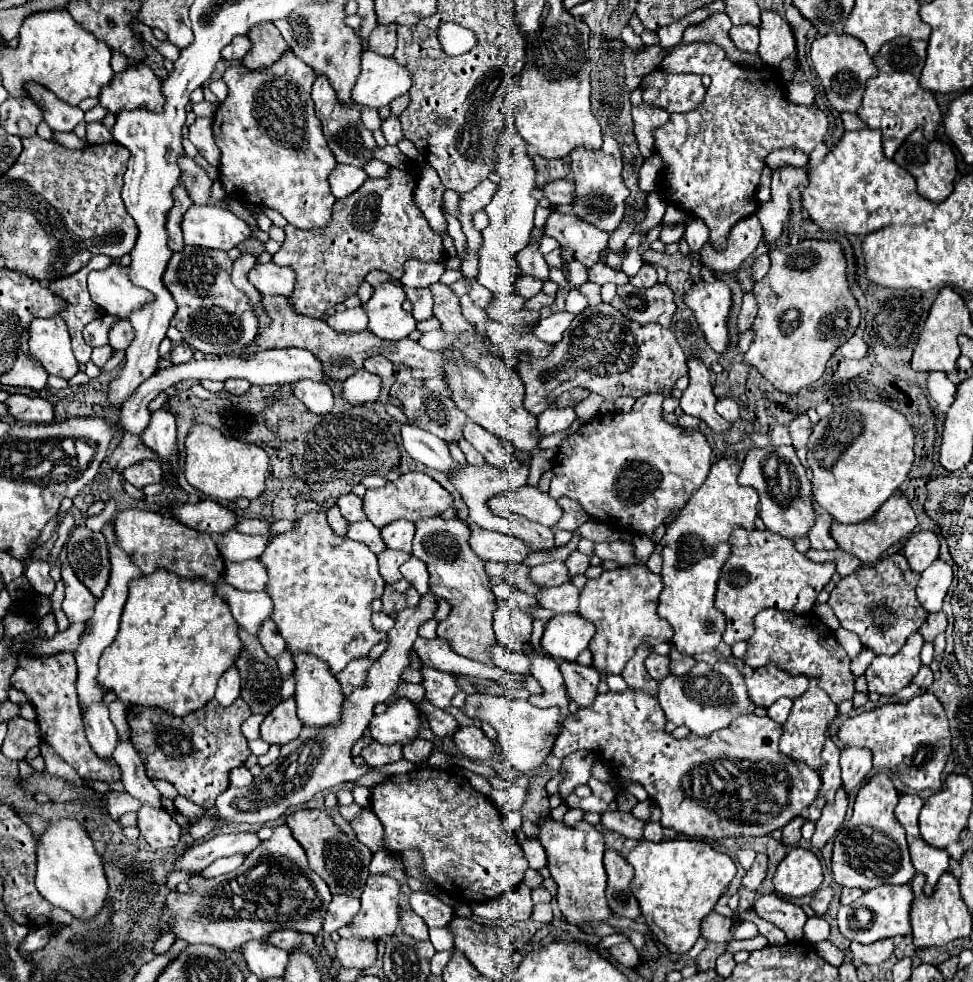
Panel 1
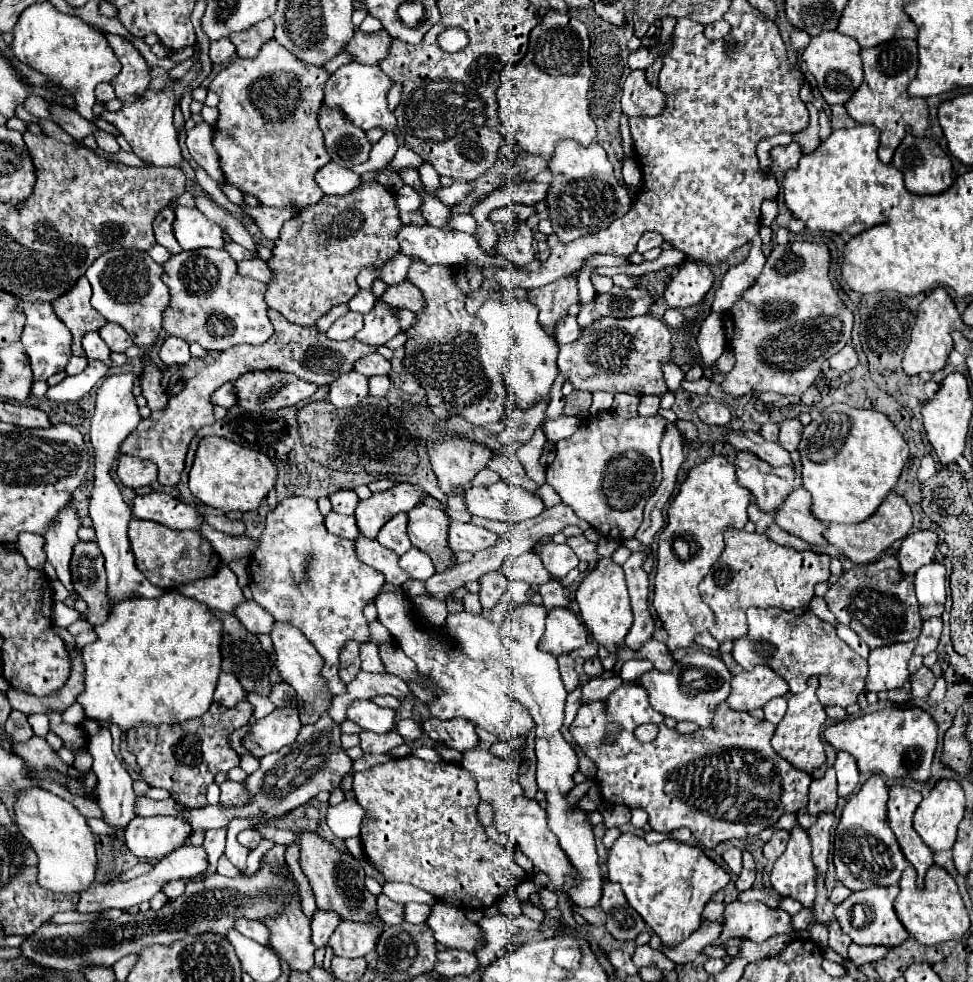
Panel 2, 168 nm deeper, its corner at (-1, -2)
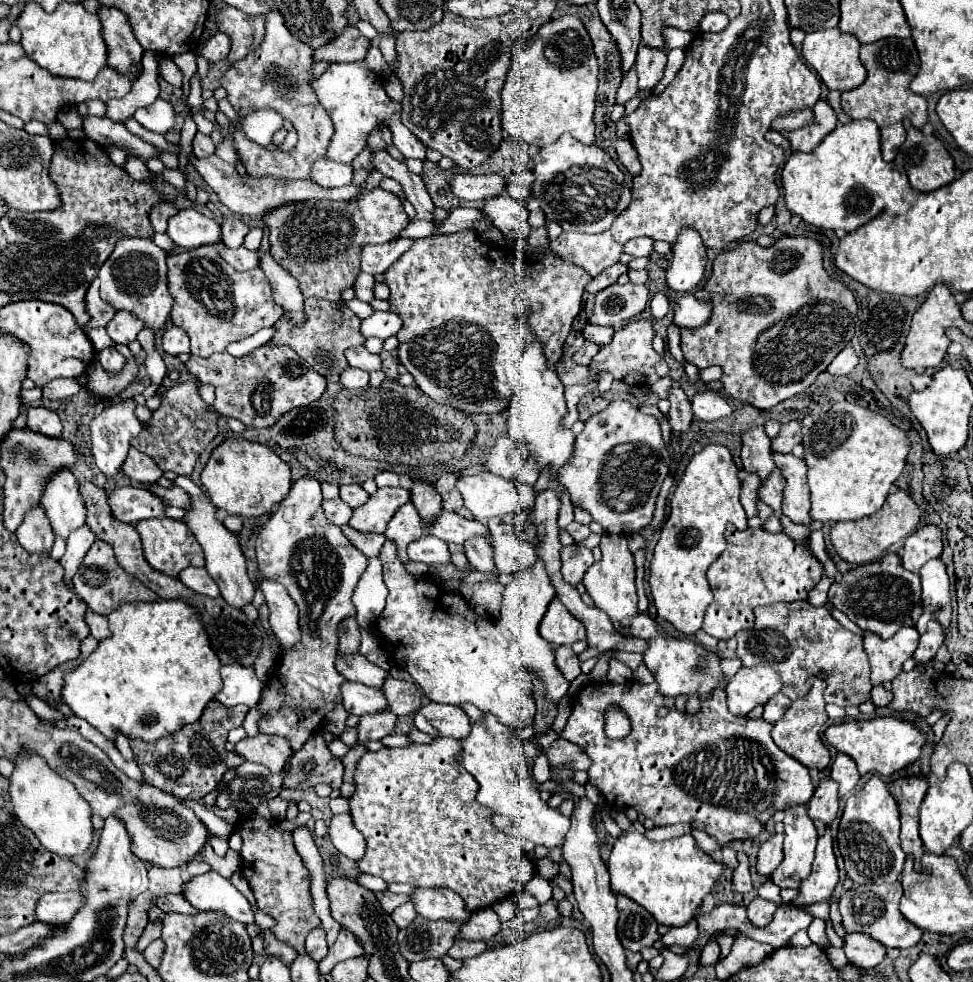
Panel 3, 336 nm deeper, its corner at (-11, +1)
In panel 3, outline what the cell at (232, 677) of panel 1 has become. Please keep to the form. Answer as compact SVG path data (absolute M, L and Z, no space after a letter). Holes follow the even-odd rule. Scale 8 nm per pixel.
M223 666L221 668L223 678L223 690L215 696L223 706L231 708L237 704L245 704L253 708L261 698L261 682L255 674L255 670L247 666Z

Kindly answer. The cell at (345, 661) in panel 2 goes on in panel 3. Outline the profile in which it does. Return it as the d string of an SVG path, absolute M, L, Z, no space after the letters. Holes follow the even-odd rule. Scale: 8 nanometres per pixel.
M349 618L339 626L339 652L343 656L359 654L359 646L361 646L359 624L355 618Z

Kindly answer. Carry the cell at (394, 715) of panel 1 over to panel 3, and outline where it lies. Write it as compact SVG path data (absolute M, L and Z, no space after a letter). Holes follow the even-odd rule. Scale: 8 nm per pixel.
M345 682L341 686L341 692L343 692L343 704L349 710L349 714L355 716L379 714L389 708L385 694L377 688L369 688L359 682Z

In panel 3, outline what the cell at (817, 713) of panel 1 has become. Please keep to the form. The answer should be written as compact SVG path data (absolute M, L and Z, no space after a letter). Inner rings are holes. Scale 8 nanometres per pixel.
M811 678L811 690L807 696L795 700L789 710L785 712L785 716L775 722L775 728L771 732L773 740L777 746L781 746L783 752L787 752L791 758L799 760L803 766L807 766L809 770L825 770L831 762L831 752L827 750L827 746L821 740L821 728L827 724L829 716L825 712L825 700L823 700L823 692L825 692L825 682L823 678Z

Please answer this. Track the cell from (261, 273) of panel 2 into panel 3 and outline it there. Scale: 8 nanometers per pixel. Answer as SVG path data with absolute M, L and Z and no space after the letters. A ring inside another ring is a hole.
M245 246L237 248L237 250L231 250L231 248L225 248L221 250L221 256L239 272L247 272L247 270L253 270L259 266L259 254L253 252L253 250L247 250Z

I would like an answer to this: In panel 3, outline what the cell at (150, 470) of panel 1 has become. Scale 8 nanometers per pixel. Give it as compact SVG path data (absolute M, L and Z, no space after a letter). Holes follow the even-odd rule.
M135 448L129 450L129 454L123 462L123 474L131 480L141 482L141 484L155 484L163 476L163 472L155 464L155 460Z

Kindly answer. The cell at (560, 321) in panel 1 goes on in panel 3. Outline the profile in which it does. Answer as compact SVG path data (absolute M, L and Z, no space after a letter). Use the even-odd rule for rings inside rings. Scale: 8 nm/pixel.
M585 324L583 326L583 336L585 340L591 340L599 346L611 342L611 336L613 336L613 328L607 328L607 326L595 326L595 324Z

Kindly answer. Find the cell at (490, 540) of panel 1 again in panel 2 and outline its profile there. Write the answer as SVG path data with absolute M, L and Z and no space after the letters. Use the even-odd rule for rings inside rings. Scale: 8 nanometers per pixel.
M451 521L449 523L449 547L453 551L469 551L469 553L479 553L491 545L497 543L497 535L477 527L473 523L463 523L463 521Z

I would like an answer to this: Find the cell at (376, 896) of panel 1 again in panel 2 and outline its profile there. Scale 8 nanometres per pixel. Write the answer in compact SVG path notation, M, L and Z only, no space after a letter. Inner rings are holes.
M375 917L373 927L365 923L351 923L343 921L337 925L333 935L329 937L329 945L333 955L337 957L365 957L367 953L375 951L377 939L381 935L381 921Z

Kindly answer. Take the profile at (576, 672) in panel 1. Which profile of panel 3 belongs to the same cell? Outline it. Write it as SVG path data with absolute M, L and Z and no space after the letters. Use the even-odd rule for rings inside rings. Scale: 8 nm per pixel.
M559 646L555 648L555 658L557 658L557 666L563 672L563 676L571 682L581 674L581 662L577 658L577 654L569 648L569 646Z

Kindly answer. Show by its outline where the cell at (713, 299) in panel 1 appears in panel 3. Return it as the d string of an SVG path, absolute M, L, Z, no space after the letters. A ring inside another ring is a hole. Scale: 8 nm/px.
M683 230L673 244L673 260L667 268L667 284L673 292L685 294L699 288L705 280L707 250L695 230Z

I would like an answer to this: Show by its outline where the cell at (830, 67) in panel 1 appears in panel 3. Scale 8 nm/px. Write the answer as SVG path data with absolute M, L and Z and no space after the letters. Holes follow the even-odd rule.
M839 28L811 32L803 40L803 58L805 62L819 74L819 78L825 82L829 90L847 92L857 86L861 86L867 78L865 66L859 60L859 40L851 34L843 34Z

